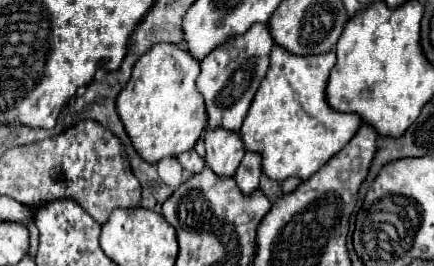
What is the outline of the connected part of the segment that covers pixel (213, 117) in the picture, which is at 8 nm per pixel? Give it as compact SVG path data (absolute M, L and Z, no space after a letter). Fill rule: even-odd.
M263 23L251 25L247 33L233 35L225 43L217 45L203 61L201 61L201 75L197 77L197 89L205 99L207 105L207 129L225 127L229 131L239 131L245 119L245 113L269 71L269 53L273 47L273 37L269 27ZM231 47L235 49L237 57L231 57Z

